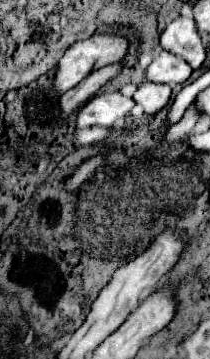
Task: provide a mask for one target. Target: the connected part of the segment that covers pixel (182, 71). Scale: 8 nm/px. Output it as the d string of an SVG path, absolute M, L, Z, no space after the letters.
M161 50L147 68L147 80L177 86L183 84L191 76L191 72L193 68L183 62L183 58L171 56L169 50Z

